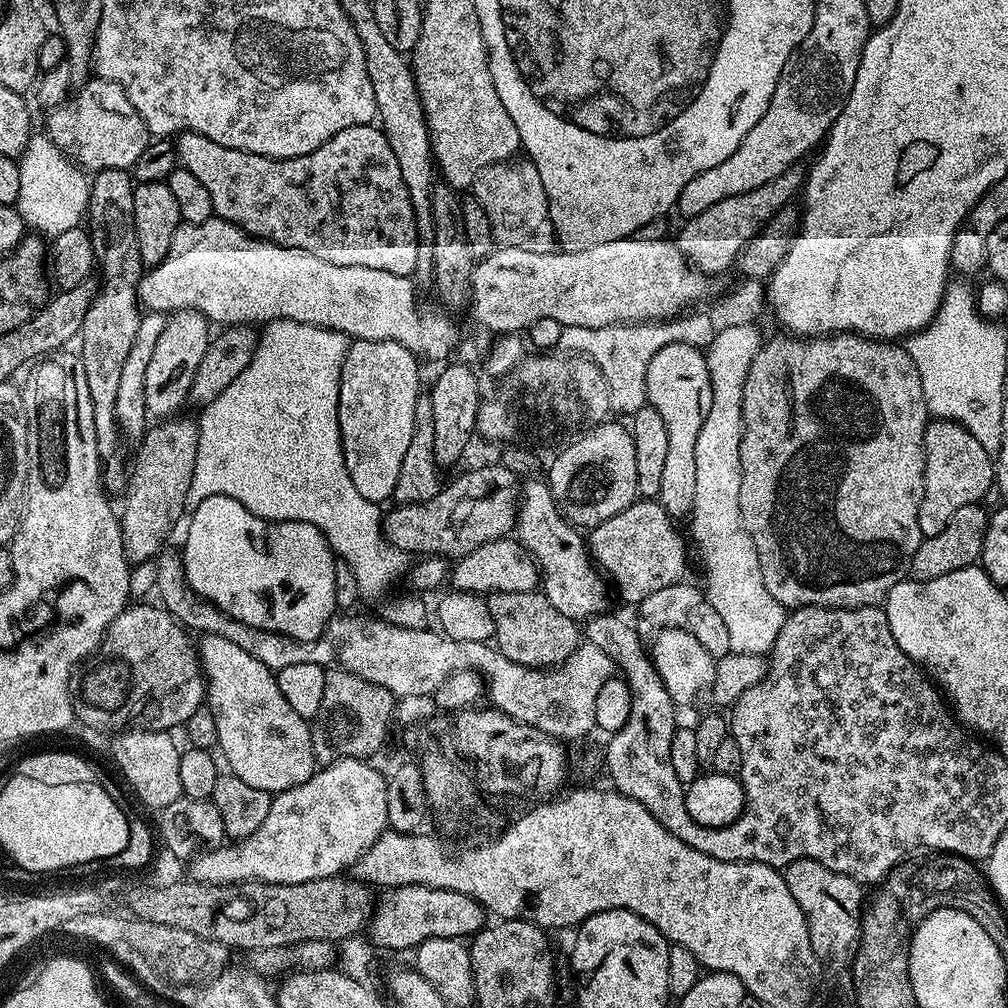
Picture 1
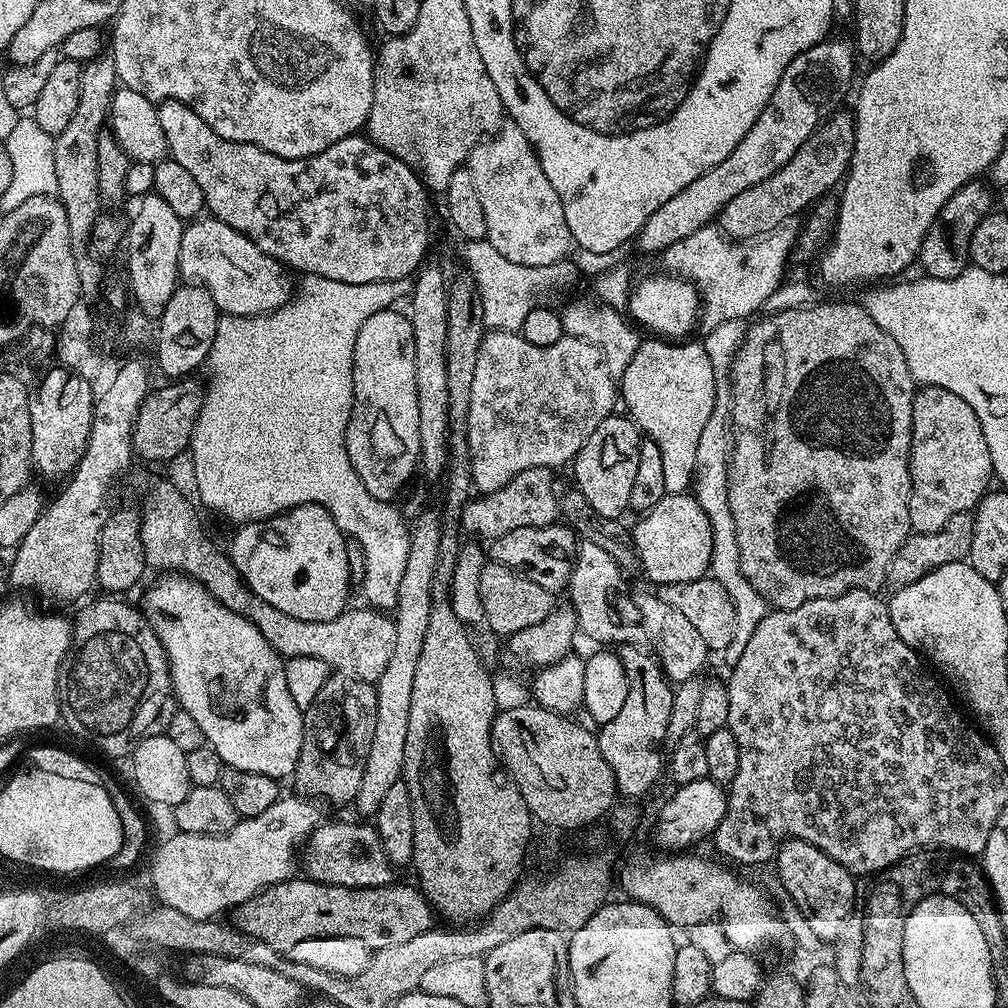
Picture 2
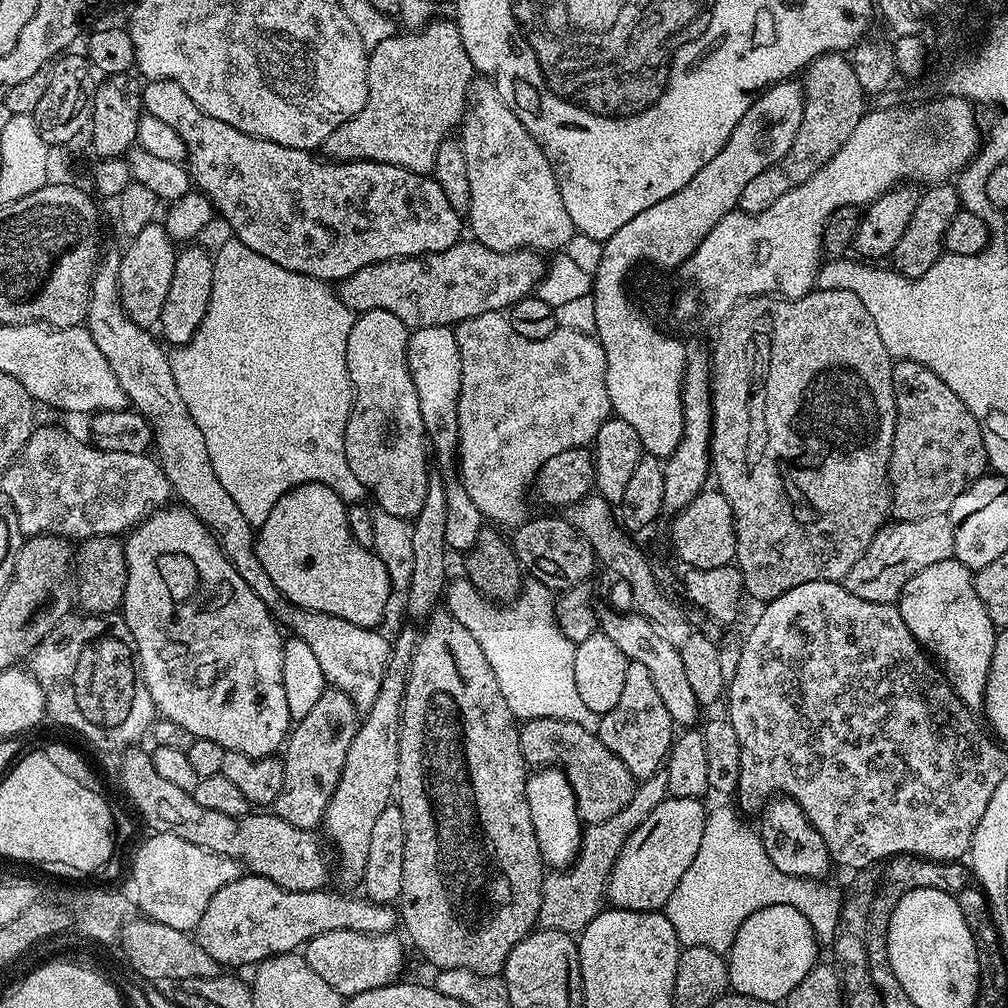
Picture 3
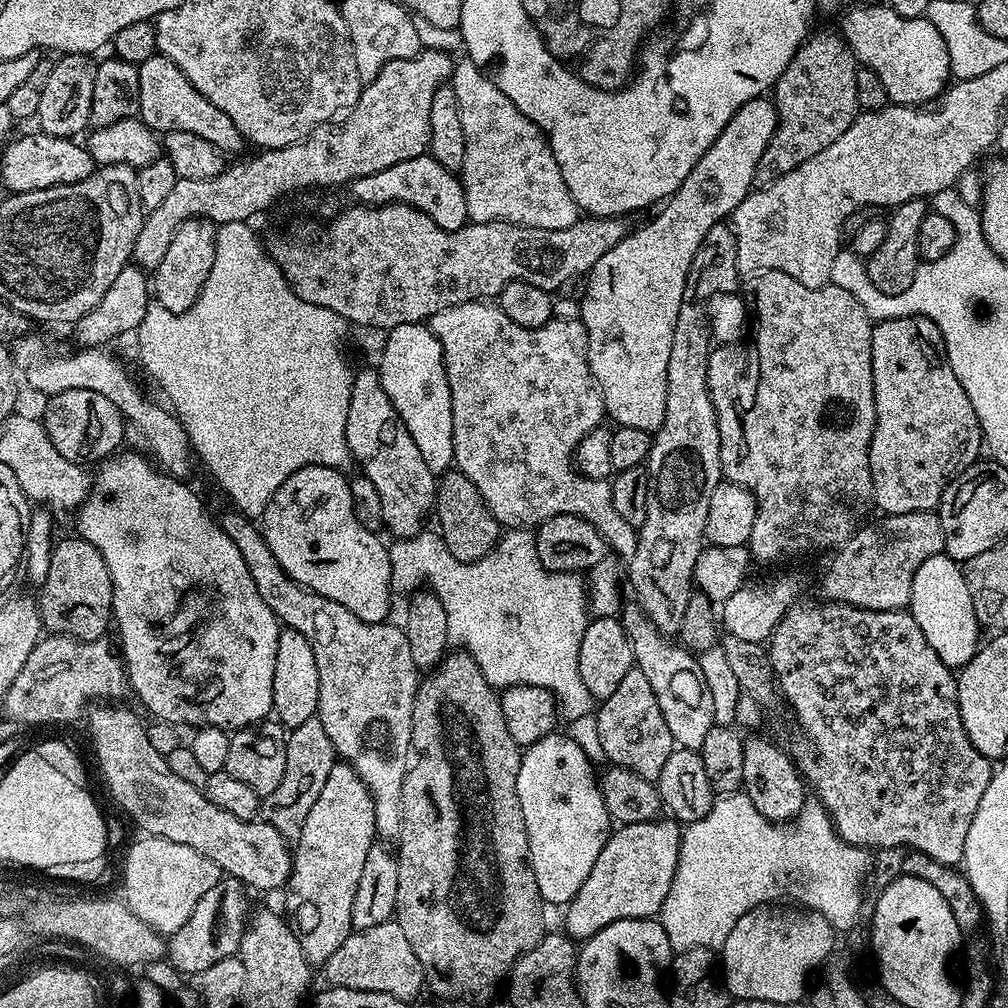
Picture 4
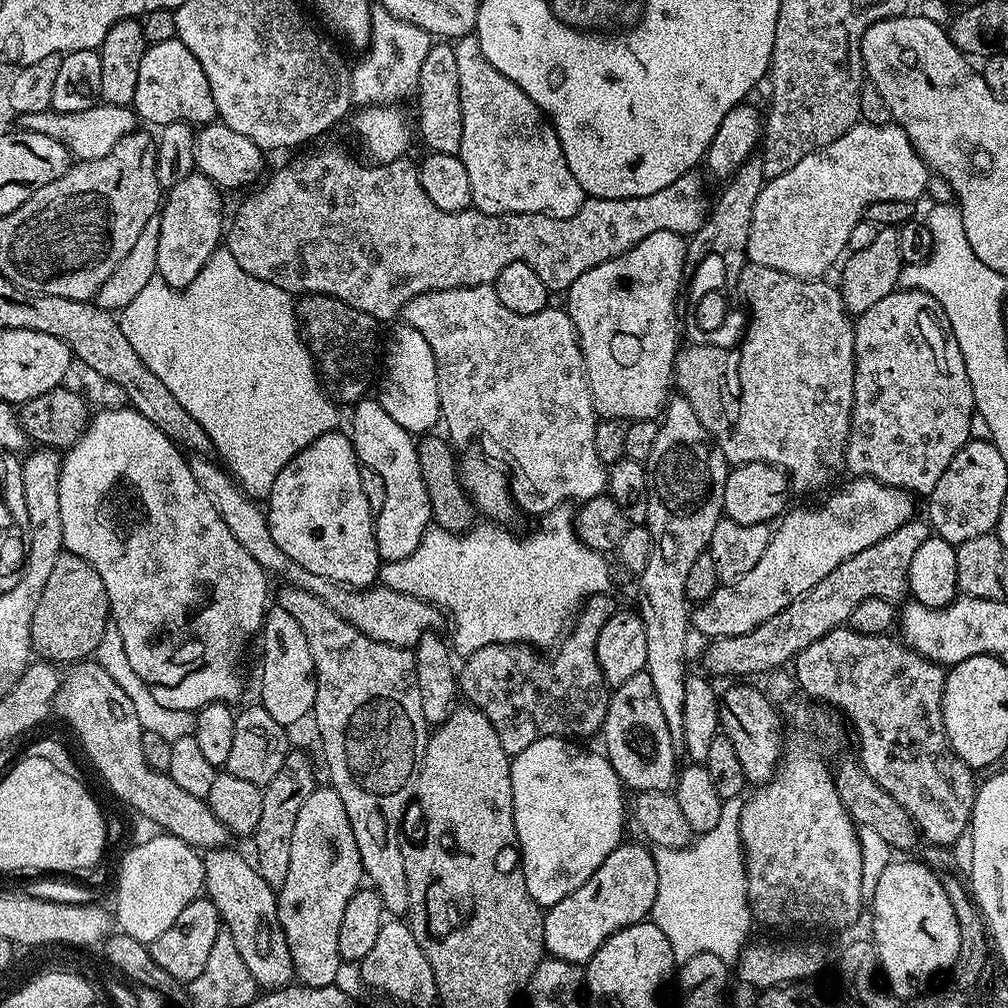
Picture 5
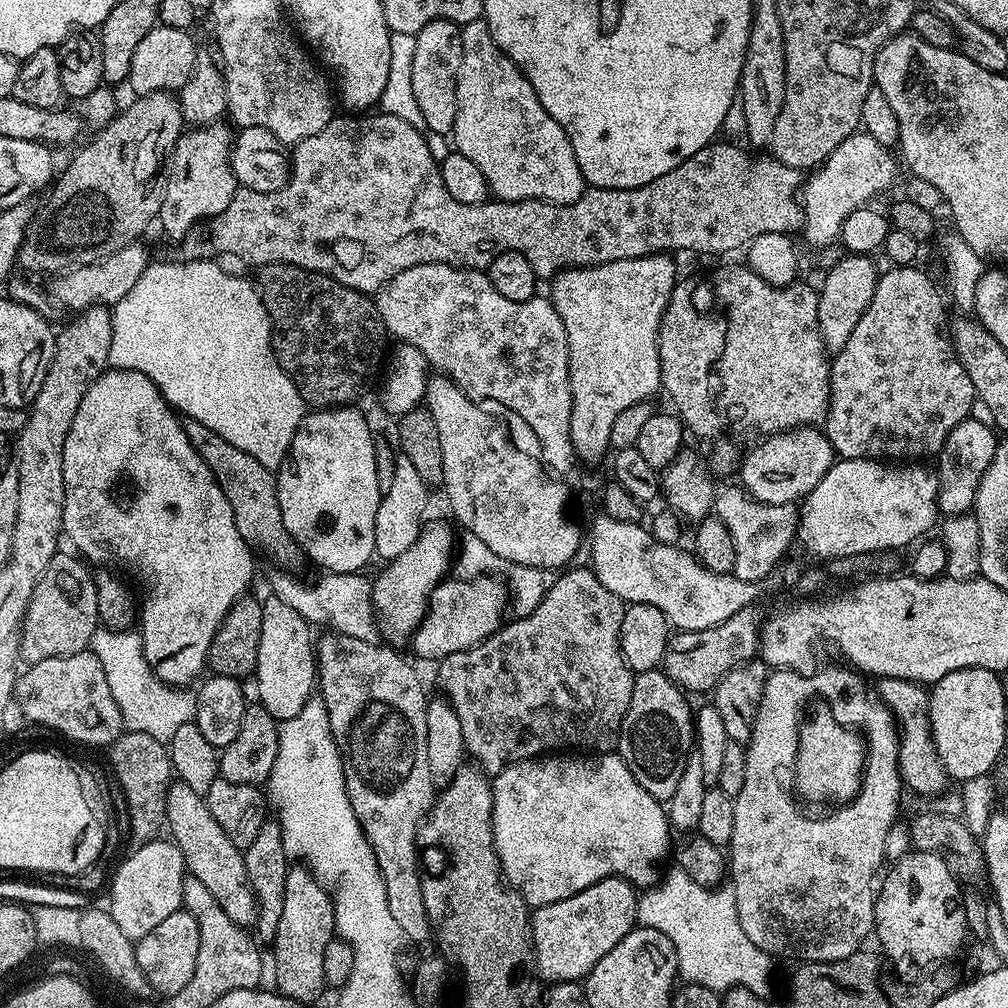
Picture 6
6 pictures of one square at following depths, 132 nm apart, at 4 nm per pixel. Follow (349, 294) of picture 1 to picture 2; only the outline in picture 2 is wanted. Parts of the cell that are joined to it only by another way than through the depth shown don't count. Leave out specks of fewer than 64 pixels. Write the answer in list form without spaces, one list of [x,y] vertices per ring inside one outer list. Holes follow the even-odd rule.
[[[215,218],[197,219],[185,227],[182,246],[178,250],[178,266],[185,281],[201,284],[214,298],[217,309],[225,316],[264,316],[287,304],[294,295],[294,284],[288,281],[289,273],[280,261],[267,256],[254,242],[250,242],[238,230],[226,226]]]

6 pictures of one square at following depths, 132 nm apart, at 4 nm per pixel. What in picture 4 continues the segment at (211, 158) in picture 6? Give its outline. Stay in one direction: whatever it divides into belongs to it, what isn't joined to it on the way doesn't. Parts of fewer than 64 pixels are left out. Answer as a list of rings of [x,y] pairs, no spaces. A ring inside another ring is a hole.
[[[194,216],[182,226],[178,226],[174,238],[170,238],[170,247],[166,249],[162,262],[158,262],[150,280],[155,303],[166,306],[170,314],[182,314],[190,310],[194,302],[198,302],[202,286],[206,286],[206,278],[210,278],[210,266],[214,266],[216,229],[217,225],[211,220],[206,220],[203,216]]]

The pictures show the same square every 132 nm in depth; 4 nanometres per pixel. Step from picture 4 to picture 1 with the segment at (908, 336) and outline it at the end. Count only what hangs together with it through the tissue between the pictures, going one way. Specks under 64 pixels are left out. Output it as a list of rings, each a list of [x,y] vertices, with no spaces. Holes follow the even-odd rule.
[[[929,419],[924,435],[924,501],[918,510],[918,526],[922,534],[942,534],[950,518],[962,506],[980,504],[988,491],[993,491],[996,470],[993,453],[988,452],[957,420]]]

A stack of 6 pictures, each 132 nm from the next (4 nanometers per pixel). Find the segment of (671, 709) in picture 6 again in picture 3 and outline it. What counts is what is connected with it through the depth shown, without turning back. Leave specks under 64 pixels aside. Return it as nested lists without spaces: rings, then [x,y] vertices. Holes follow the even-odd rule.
[[[629,663],[618,706],[600,718],[598,735],[606,750],[613,752],[637,781],[649,779],[656,771],[663,769],[668,751],[672,749],[674,725],[670,710],[666,710],[646,666]]]

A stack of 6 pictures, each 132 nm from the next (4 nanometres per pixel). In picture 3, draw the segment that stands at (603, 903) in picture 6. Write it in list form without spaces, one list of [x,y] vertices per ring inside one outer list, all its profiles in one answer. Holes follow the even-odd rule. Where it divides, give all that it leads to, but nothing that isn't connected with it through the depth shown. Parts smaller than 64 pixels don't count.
[[[668,796],[626,838],[607,882],[606,900],[611,907],[631,912],[659,912],[663,909],[670,894],[674,894],[674,886],[682,882],[682,874],[690,870],[694,854],[698,854],[704,833],[704,802],[700,798]]]

